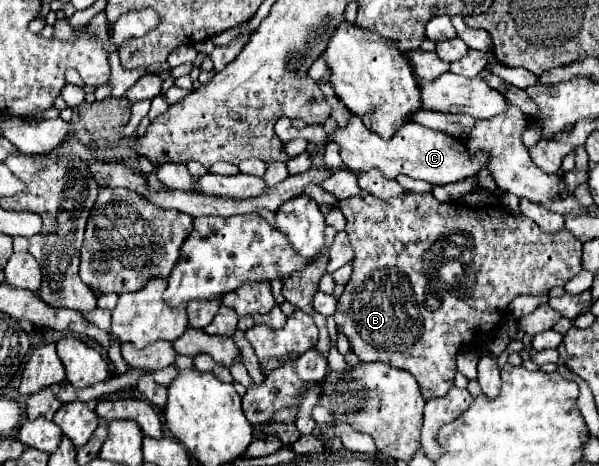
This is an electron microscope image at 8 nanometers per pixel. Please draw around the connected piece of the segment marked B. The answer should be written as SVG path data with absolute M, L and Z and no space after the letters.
M359 192L339 202L339 210L347 218L355 258L351 280L337 304L335 322L349 338L359 360L385 362L411 372L425 400L447 394L457 372L457 352L463 346L485 342L475 338L491 336L507 304L517 294L547 294L553 286L565 286L583 270L583 242L571 232L565 228L555 234L543 232L531 218L515 216L497 206L471 208L461 202L439 202L431 192L407 192L389 200Z

